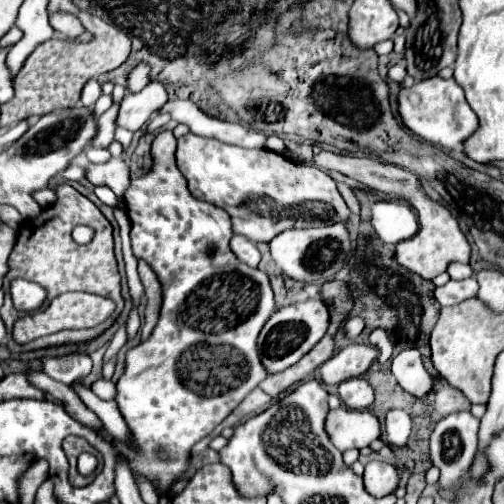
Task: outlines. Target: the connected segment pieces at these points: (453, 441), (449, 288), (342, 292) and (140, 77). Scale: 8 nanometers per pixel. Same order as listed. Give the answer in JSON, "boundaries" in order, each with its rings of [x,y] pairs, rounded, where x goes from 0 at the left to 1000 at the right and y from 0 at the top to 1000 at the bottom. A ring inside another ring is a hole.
{"boundaries":[[[[897,819],[869,835],[853,863],[853,911],[873,931],[873,962],[901,970],[909,954],[917,954],[929,942],[929,931],[937,923],[937,911],[948,891],[948,843],[952,831],[944,831],[937,819]]],[[[929,550],[917,558],[893,554],[885,565],[865,569],[861,589],[881,609],[881,605],[905,605],[909,597],[925,597],[933,589],[944,589],[944,581],[948,581],[948,558],[940,550]]],[[[661,556],[635,569],[635,589],[655,617],[655,653],[649,661],[663,665],[698,613],[698,585],[683,558]]],[[[278,121],[254,149],[258,153],[250,153],[250,181],[254,185],[266,185],[266,181],[278,181],[294,161],[298,161],[298,145],[290,145],[290,137],[298,137],[286,121]]]]}

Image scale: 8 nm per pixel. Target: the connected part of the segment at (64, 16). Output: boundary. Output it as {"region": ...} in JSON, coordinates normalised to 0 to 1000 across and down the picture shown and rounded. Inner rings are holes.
{"region":[[[107,22],[99,26],[99,50],[107,62],[147,77],[155,69],[167,65],[167,54],[159,46],[159,38],[147,26],[127,26],[127,22]]]}

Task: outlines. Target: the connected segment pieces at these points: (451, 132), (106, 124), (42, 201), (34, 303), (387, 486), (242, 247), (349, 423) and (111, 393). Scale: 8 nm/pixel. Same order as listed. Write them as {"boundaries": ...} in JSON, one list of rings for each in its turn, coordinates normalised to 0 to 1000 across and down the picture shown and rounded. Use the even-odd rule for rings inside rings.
{"boundaries":[[[[853,153],[845,161],[829,161],[817,173],[794,181],[790,204],[798,244],[829,272],[881,296],[905,296],[921,288],[925,272],[933,272],[952,248],[944,224],[933,216],[933,208],[925,208],[921,185],[901,157]]],[[[222,204],[222,212],[194,232],[194,272],[187,276],[187,292],[214,292],[218,280],[226,276],[234,212],[238,204]]],[[[99,371],[79,375],[79,379],[67,379],[63,387],[67,387],[67,395],[71,395],[71,403],[75,403],[79,411],[95,411],[95,407],[107,403],[107,379],[103,379]]],[[[28,554],[20,562],[20,585],[24,585],[32,613],[63,617],[63,613],[75,613],[83,605],[91,577],[79,565],[67,565],[52,554]]],[[[734,915],[722,935],[722,966],[734,974],[742,986],[762,986],[786,974],[794,958],[790,935],[782,923],[762,919],[762,915]]],[[[464,466],[460,478],[456,478],[456,494],[460,494],[460,502],[464,502],[480,522],[488,522],[488,526],[496,526],[496,530],[512,530],[512,522],[516,522],[516,502],[512,502],[508,486],[504,486],[500,478],[492,478],[488,470]]],[[[655,812],[647,823],[647,859],[675,895],[718,891],[754,867],[754,835],[734,815]]],[[[194,752],[190,760],[183,760],[183,776],[202,788],[202,792],[226,792],[230,788],[230,764],[222,756],[206,756]]]]}

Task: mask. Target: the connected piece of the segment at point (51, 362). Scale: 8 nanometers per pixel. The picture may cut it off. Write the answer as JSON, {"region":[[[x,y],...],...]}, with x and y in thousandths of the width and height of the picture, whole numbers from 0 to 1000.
{"region":[[[135,704],[123,712],[87,712],[87,740],[135,768],[171,752],[183,736],[183,712],[171,704]]]}

